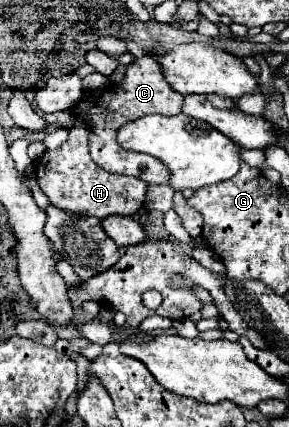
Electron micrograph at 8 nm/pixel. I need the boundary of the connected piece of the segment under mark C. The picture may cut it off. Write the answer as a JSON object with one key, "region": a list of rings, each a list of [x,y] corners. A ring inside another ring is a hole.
{"region":[[[145,55],[141,59],[135,59],[125,73],[125,79],[119,85],[107,85],[105,89],[91,91],[91,95],[83,95],[81,101],[75,105],[75,113],[91,125],[91,139],[89,139],[89,153],[93,161],[109,171],[109,173],[119,173],[119,175],[135,175],[141,177],[147,183],[155,185],[169,185],[171,181],[171,171],[167,165],[163,165],[159,159],[153,159],[151,155],[137,153],[137,151],[127,151],[117,143],[117,131],[129,123],[135,121],[143,115],[162,114],[165,116],[177,115],[181,112],[180,93],[175,92],[163,77],[161,65],[155,55]]]}

